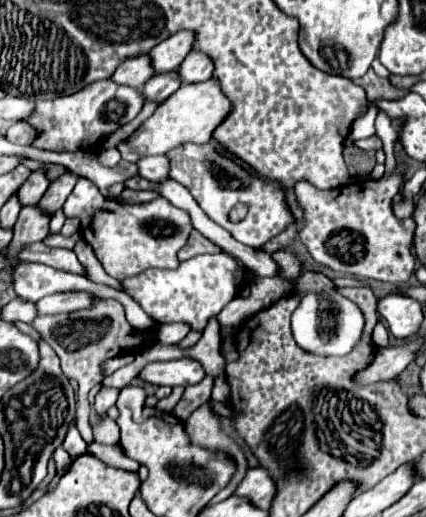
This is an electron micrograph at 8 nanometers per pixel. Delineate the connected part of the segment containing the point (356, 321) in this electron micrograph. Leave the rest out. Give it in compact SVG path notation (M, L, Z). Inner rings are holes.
M305 271L297 279L297 285L293 287L293 291L305 293L299 307L293 311L293 317L291 317L293 337L301 349L317 353L317 355L341 357L341 355L347 355L359 343L365 319L355 303L335 293L335 285L331 283L331 279L327 279L323 273Z

